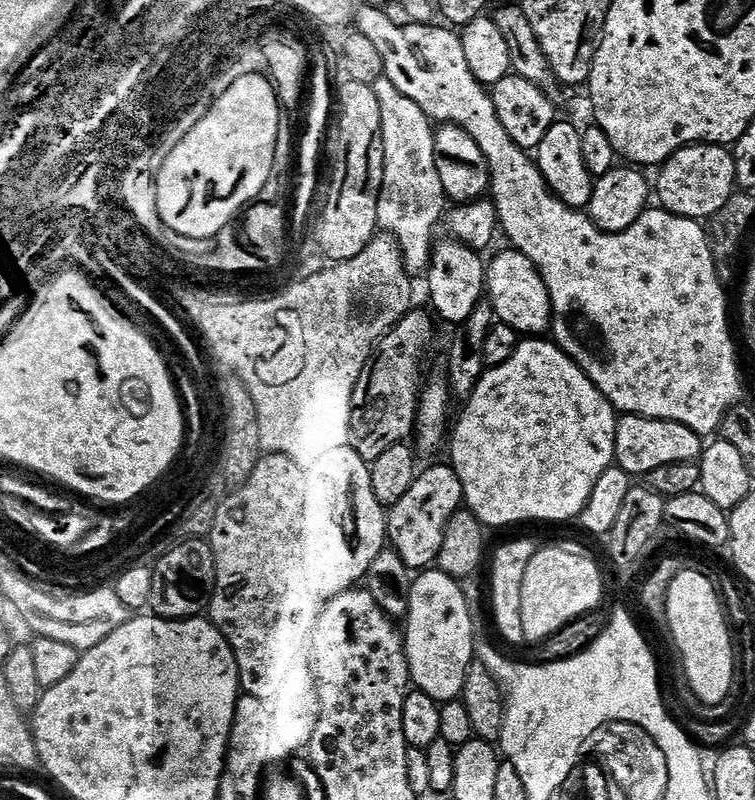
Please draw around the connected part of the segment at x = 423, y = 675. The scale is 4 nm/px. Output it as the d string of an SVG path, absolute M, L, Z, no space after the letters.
M428 570L416 584L412 592L412 616L416 621L412 629L406 632L406 651L409 667L415 687L438 702L455 701L463 693L468 683L468 672L471 670L476 654L476 620L472 617L472 608L468 605L468 596L459 579L448 576L439 570Z

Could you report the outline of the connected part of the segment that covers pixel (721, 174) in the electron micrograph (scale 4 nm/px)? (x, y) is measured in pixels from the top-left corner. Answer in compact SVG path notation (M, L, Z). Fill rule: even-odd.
M693 144L691 148L676 153L659 169L660 181L654 184L658 200L660 196L664 203L661 204L663 211L701 222L721 212L732 201L738 188L736 160L728 152L731 151L727 147L718 144Z

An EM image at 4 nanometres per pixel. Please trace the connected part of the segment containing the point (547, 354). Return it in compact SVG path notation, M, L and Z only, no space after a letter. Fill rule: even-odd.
M526 338L521 341L516 353L504 364L489 367L476 383L468 406L456 434L456 473L462 478L464 499L467 507L476 515L481 524L492 528L508 528L511 524L524 524L527 520L572 520L583 512L596 483L605 470L613 467L616 458L616 426L618 412L614 405L596 389L594 381L586 375L584 369L560 347L559 343L547 344L544 338Z

